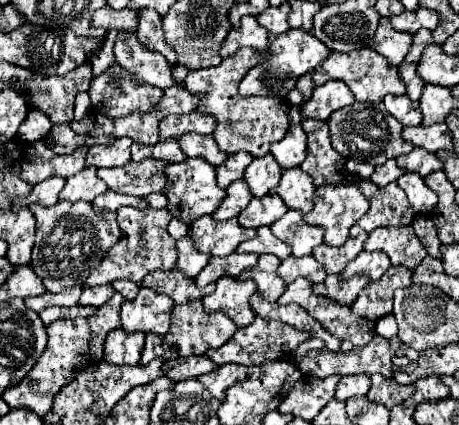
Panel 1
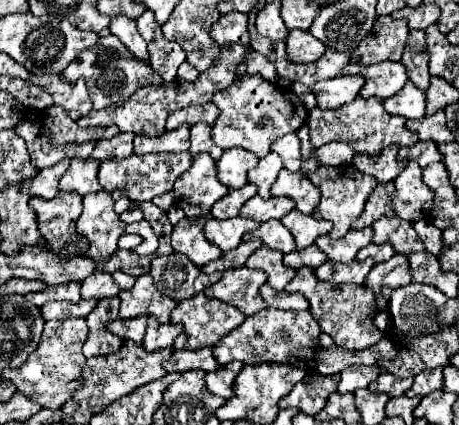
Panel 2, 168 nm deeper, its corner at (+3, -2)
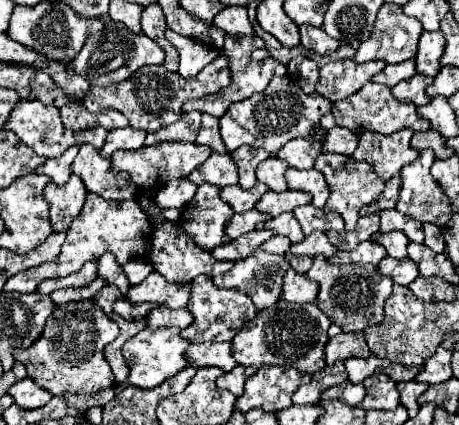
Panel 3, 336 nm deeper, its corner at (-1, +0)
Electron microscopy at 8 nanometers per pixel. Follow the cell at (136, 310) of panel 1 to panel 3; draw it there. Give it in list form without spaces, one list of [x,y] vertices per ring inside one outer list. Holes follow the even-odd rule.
[[[151,272],[141,284],[131,286],[127,298],[135,304],[139,302],[153,302],[153,304],[163,304],[167,308],[183,308],[187,306],[191,292],[191,284],[175,284],[167,282],[159,272]]]

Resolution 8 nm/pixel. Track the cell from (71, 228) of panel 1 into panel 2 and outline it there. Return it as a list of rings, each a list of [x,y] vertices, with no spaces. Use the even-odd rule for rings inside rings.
[[[59,192],[53,200],[43,198],[31,198],[29,206],[37,212],[37,224],[43,238],[43,246],[51,250],[59,260],[71,260],[71,258],[83,258],[89,246],[89,240],[77,230],[77,220],[81,216],[81,198],[79,194],[63,194]]]

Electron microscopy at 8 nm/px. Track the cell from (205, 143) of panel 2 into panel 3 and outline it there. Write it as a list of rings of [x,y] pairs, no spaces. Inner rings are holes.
[[[203,114],[201,130],[197,134],[197,144],[207,144],[219,154],[227,152],[223,140],[221,140],[221,134],[219,134],[219,118],[215,118],[211,114]]]

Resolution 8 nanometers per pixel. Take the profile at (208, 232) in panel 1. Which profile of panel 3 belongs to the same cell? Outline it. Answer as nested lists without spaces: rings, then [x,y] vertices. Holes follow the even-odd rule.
[[[249,210],[249,212],[233,214],[231,220],[227,222],[225,232],[227,232],[227,236],[229,236],[231,240],[235,240],[235,238],[239,238],[239,236],[245,234],[245,232],[255,230],[255,226],[257,226],[259,222],[267,222],[269,218],[271,218],[269,214],[263,214],[263,212],[259,212],[259,210]]]

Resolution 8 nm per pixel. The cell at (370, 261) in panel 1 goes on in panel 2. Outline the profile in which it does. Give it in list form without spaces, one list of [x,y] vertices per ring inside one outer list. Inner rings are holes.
[[[369,244],[369,246],[365,246],[363,250],[359,250],[357,260],[359,260],[359,262],[363,262],[365,258],[373,258],[373,260],[379,264],[379,262],[387,262],[393,254],[395,254],[395,252],[393,252],[393,250],[391,250],[391,246],[387,246],[387,244],[383,244],[383,246]]]

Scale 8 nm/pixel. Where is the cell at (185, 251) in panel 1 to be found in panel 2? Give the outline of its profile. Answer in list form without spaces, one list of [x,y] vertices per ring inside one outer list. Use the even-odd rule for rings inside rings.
[[[183,218],[173,226],[171,234],[173,250],[185,254],[197,268],[203,268],[207,262],[223,254],[217,246],[211,246],[211,242],[203,238],[203,222],[207,222],[207,218]]]

